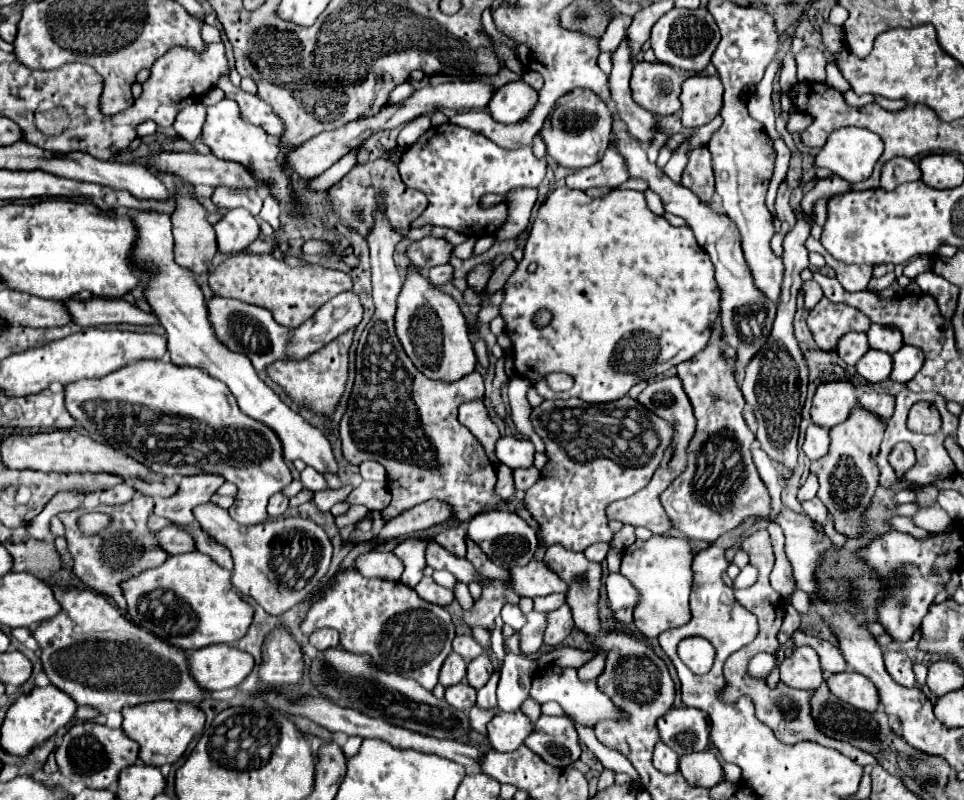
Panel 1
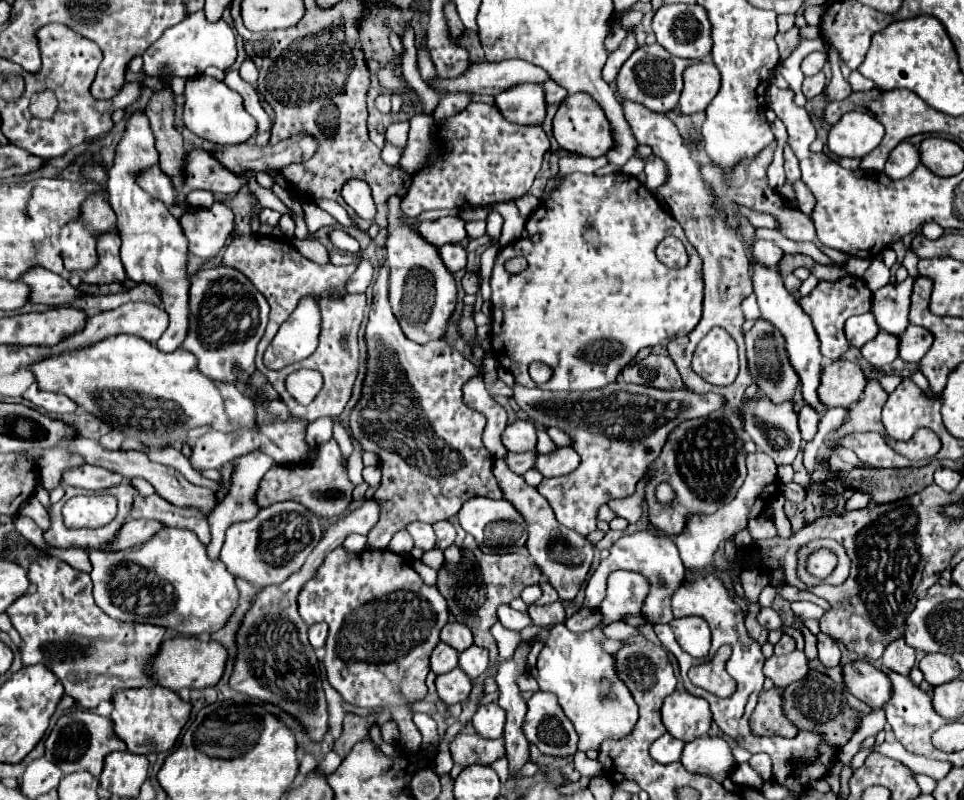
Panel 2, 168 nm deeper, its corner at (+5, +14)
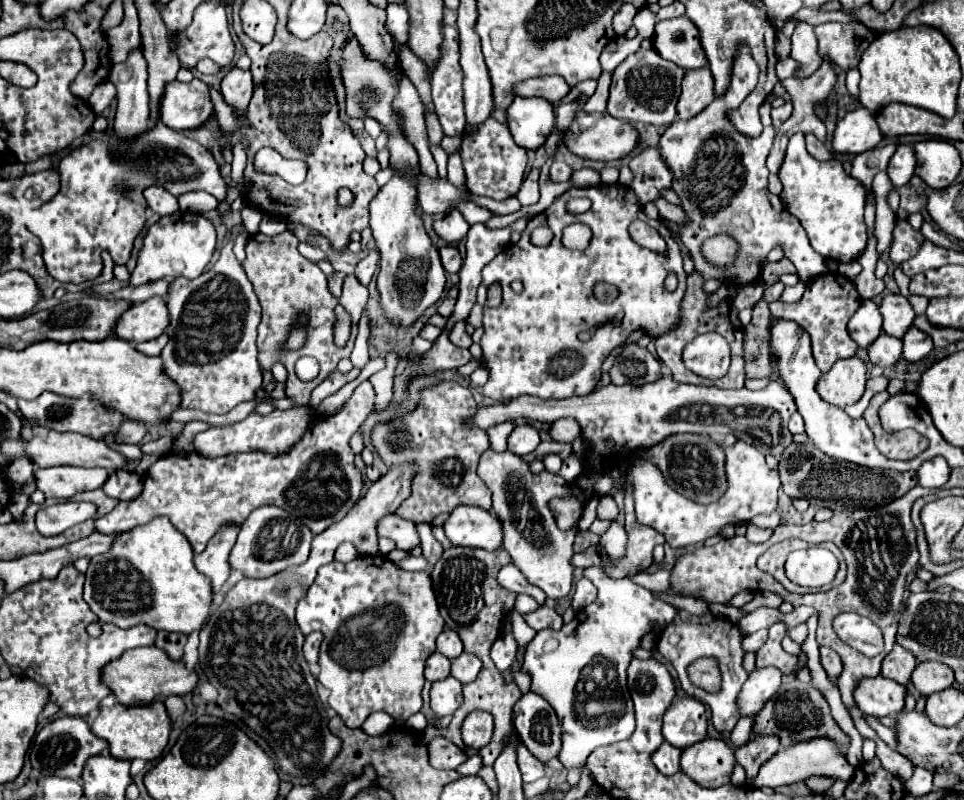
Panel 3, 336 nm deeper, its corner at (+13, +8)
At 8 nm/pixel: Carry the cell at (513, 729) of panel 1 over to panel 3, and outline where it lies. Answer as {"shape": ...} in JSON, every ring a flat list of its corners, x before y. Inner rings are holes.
{"shape":[[483,710,471,712,461,726,463,742,467,748,481,750,485,744,489,744,491,734,493,734,493,716,489,716]]}

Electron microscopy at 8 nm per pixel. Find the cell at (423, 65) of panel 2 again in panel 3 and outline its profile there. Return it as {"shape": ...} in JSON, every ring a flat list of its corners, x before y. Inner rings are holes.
{"shape":[[425,114,427,116,427,132,429,132,429,140,431,140,431,144,441,144,441,140,443,140,443,130,441,130,441,124,439,124,439,120,437,120,437,116,435,114]]}

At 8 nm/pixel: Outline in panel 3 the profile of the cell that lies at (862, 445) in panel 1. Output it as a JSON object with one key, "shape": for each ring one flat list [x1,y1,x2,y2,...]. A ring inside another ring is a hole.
{"shape":[[879,392,871,398,869,408,865,410,863,418,867,420,869,428,873,430,874,442,877,449,889,458,897,460,907,460,917,456,927,448,927,440,915,432,915,430,903,430,903,432,887,432,881,426,879,420,879,408,889,400,887,392]]}

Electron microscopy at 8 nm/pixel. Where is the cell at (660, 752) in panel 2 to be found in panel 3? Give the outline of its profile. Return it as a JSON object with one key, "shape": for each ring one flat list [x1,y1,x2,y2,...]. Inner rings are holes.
{"shape":[[663,742,661,744,661,748,653,754,653,764,657,766,657,770,661,772,661,774,675,774,675,772,679,772,679,756,681,756,681,748,675,748,675,746,671,746,669,742]]}

